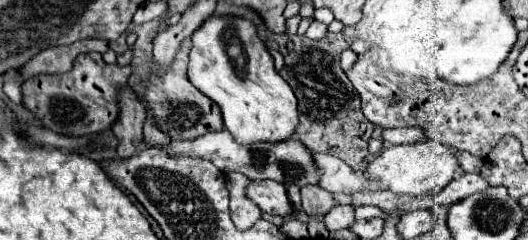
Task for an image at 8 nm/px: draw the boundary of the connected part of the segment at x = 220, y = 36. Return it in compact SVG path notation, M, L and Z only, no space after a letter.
M211 16L193 36L189 54L189 82L209 96L223 114L225 128L239 144L283 142L299 126L297 98L291 86L277 74L273 58L259 40L249 20Z

